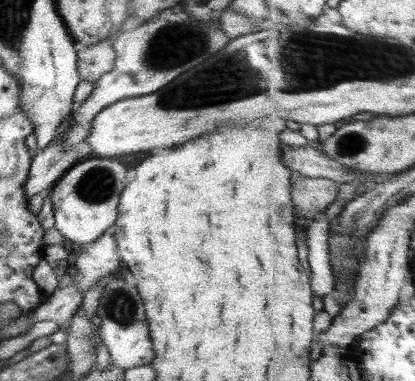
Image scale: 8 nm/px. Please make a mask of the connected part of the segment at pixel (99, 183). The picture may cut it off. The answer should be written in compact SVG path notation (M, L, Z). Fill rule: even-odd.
M106 158L78 161L50 188L55 227L67 238L67 243L89 244L113 226L118 216L120 195L129 183L126 180L126 171L124 164Z

